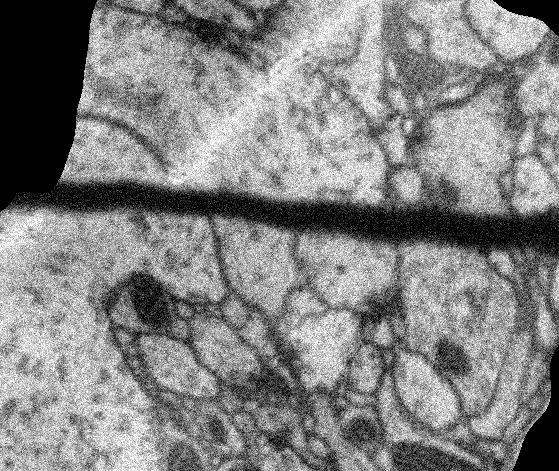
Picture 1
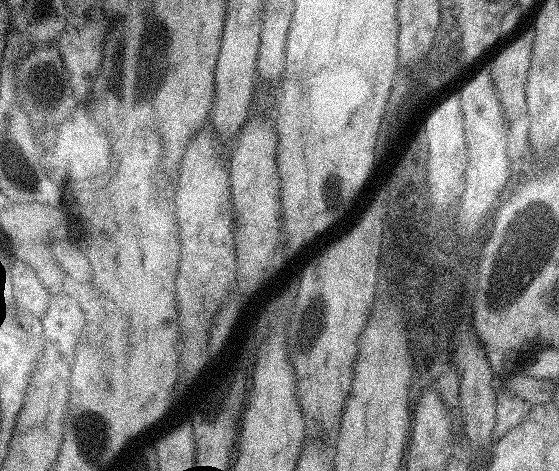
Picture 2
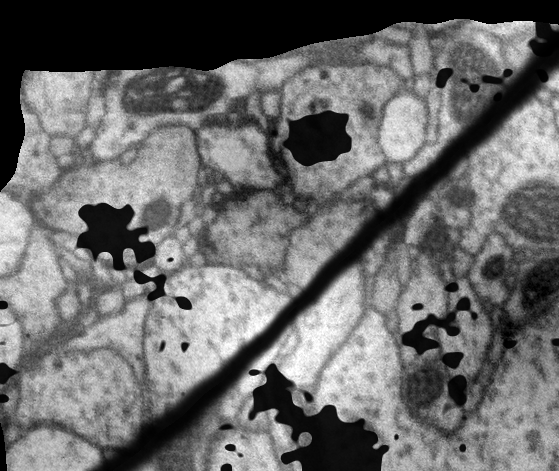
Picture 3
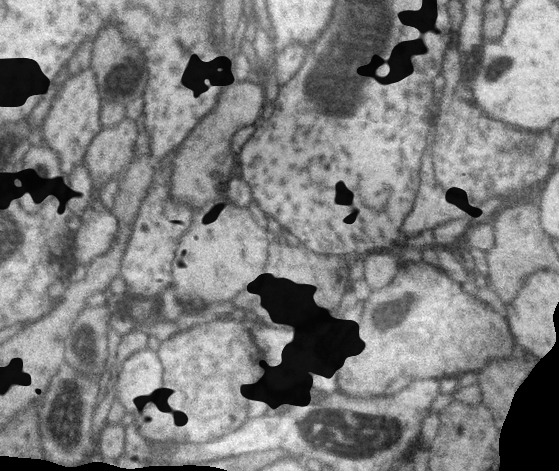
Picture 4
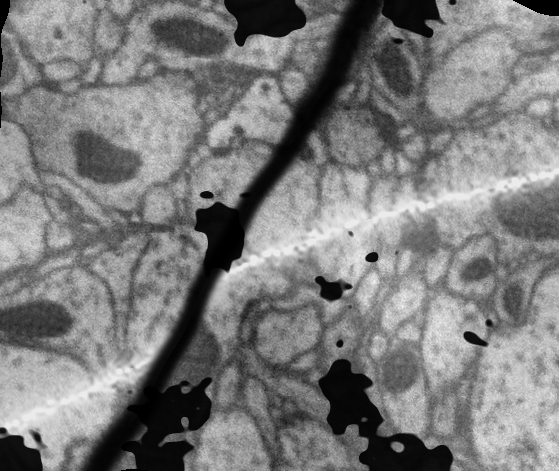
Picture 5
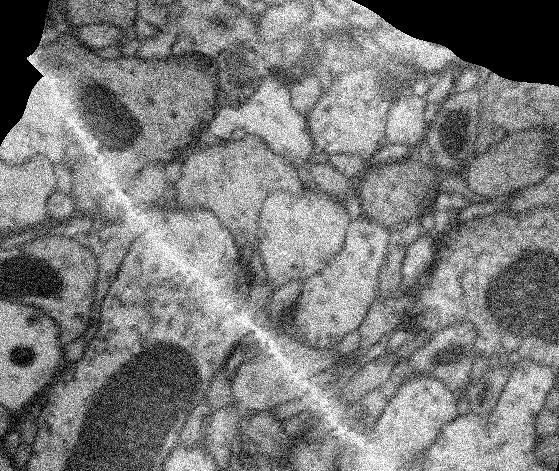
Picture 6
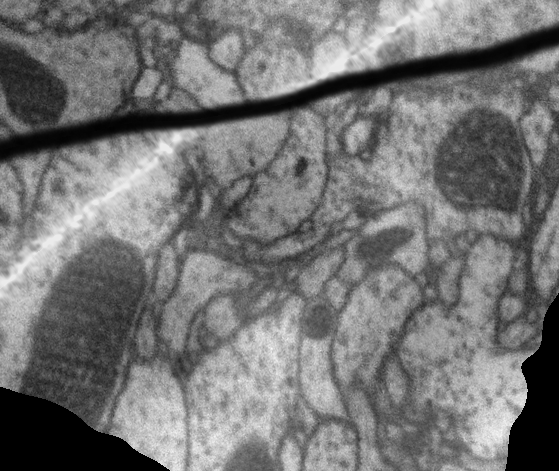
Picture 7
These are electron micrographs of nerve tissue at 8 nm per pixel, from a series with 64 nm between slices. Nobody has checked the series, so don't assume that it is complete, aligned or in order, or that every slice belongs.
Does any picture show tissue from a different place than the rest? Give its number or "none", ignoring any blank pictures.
2

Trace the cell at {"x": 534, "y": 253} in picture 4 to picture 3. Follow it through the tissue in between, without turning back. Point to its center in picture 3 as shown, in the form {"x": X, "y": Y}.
{"x": 33, "y": 293}

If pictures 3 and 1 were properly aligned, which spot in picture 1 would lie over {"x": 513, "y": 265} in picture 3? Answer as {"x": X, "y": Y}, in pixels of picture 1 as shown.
{"x": 203, "y": 442}

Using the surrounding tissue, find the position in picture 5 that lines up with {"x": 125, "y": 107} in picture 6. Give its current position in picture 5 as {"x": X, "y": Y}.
{"x": 113, "y": 138}

